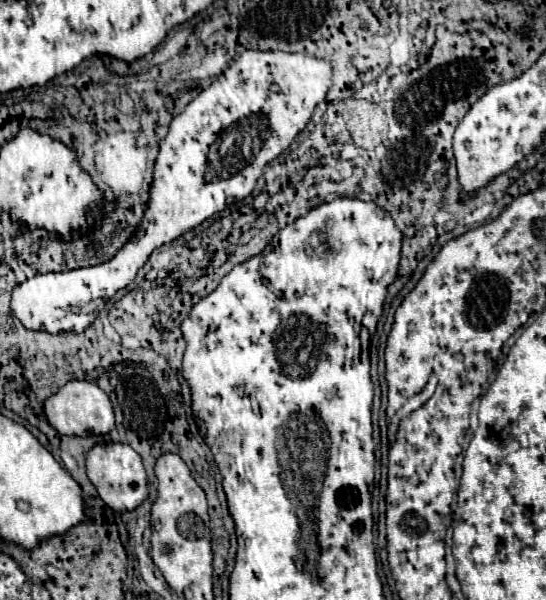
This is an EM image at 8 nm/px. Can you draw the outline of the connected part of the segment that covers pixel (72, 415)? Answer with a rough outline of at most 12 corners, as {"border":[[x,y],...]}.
{"border":[[69,381],[45,399],[59,435],[103,435],[115,427],[105,391]]}

